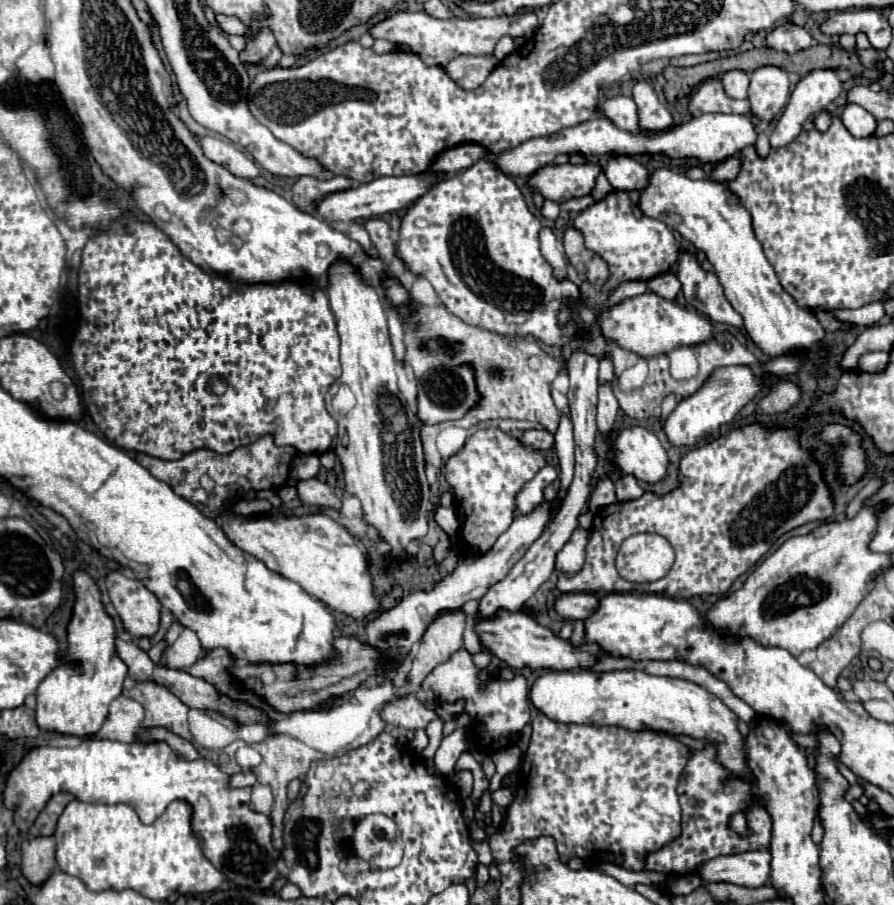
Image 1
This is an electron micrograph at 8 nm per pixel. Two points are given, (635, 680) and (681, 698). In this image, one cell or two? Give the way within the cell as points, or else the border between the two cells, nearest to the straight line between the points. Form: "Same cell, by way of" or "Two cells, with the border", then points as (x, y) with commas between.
Same cell, by way of (658, 690)

